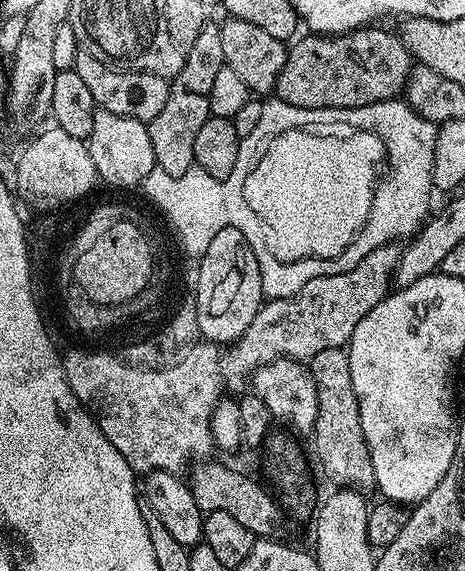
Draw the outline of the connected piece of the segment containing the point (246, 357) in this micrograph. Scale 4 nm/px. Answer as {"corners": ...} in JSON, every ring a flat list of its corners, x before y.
{"corners":[[387,245,376,249,372,253,368,253,368,257,364,257,364,261,360,261,360,265,356,265,351,271,344,273,336,273,335,275,325,275,324,277,316,277,312,281,308,281,308,285,304,285,304,289,300,289,300,293,296,293,290,299,272,299,263,302,262,307,256,313,256,317,252,321,252,325,248,325,241,337,235,343,220,346,217,343,209,341,195,341,185,348,169,365,163,365,157,369,147,369,137,365,131,365,129,362,121,361,114,355,105,355,102,351,66,351,62,360,62,367,66,371,66,380,72,389,72,393,82,402,83,407,94,417,94,422,98,424,98,428,104,433,104,437,108,437,108,441,112,441,112,445,116,445,116,449,120,449,120,453,131,469,136,473,145,473,148,471,173,471,175,473,185,472,186,463,193,464,195,461,201,460,209,451,215,450,214,437,210,422,212,421,212,413,214,412,214,404,223,398,222,390,227,387,230,391,241,392,242,386,247,386,248,380,253,376,254,371,262,364,267,363,269,359,297,359,299,361,309,361,312,357,316,357,316,353,320,353,320,349,336,349,337,347,345,348,349,344,352,333,356,329,356,325,360,325,360,321,367,315,373,307,377,305,381,299,386,298,392,287,393,273,398,267,399,248,394,245]]}

